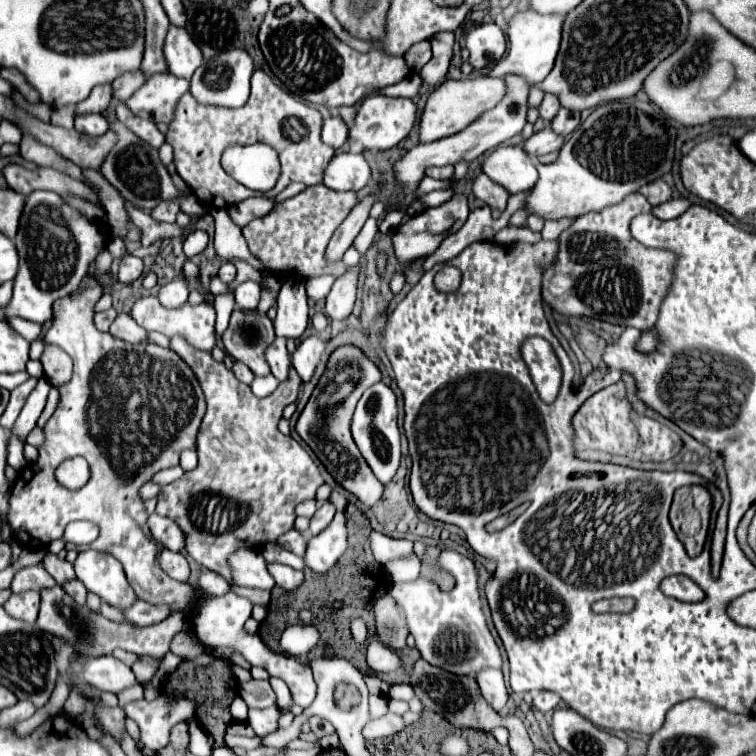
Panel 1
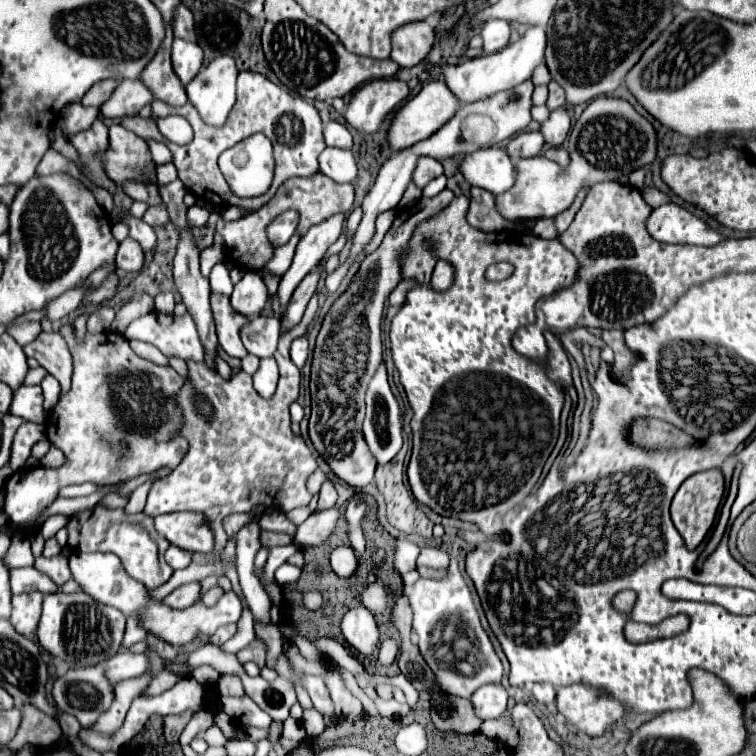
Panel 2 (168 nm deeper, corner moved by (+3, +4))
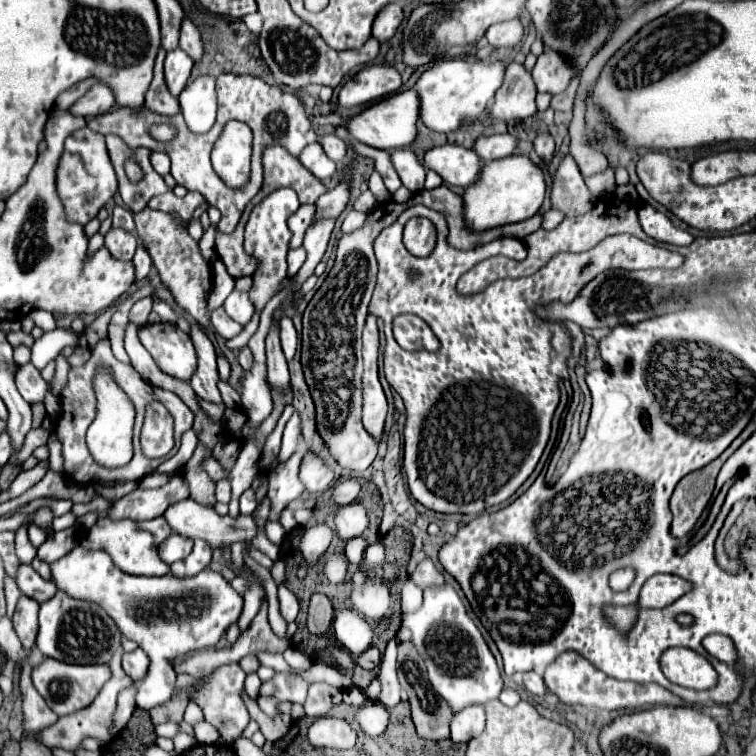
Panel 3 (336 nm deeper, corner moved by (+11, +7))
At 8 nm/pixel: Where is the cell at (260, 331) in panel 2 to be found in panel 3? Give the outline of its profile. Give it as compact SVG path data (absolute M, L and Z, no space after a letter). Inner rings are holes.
M219 307L219 309L215 309L215 311L211 313L211 323L213 323L213 329L215 329L223 339L233 339L233 337L239 335L241 329L243 329L239 323L235 323L235 321L225 313L223 307Z

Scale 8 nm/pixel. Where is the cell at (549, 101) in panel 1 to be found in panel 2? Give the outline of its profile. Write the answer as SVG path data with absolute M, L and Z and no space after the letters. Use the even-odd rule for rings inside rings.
M555 80L549 82L549 98L547 98L547 108L549 110L557 110L565 104L565 92L561 86L555 84Z

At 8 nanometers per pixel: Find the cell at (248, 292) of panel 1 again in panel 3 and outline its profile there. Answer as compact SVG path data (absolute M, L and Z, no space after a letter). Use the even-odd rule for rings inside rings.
M233 291L225 303L223 303L227 315L231 319L235 319L239 325L247 325L253 317L253 303L249 301L249 295L247 293L241 293L241 291Z

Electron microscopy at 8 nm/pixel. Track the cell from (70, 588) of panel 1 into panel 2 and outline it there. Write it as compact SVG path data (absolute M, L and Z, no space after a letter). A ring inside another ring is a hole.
M55 556L55 558L35 558L35 564L33 564L39 572L47 574L59 588L71 578L71 570L69 570L69 564L67 564L67 558L65 556Z

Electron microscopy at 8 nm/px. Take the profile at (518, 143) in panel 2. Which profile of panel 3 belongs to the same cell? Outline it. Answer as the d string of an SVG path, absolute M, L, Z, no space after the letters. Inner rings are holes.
M491 135L491 137L479 137L475 141L475 149L477 155L481 157L481 161L493 161L493 159L501 159L513 153L517 145L517 139L511 135Z

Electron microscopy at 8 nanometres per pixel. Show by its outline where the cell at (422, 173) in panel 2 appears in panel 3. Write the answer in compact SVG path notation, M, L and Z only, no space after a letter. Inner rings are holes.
M395 149L395 151L391 151L391 159L393 159L393 165L395 165L403 185L411 193L421 191L423 183L425 183L425 167L415 157L415 153L405 151L405 149Z

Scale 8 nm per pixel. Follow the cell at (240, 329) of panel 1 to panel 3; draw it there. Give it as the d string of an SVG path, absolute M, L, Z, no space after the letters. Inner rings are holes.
M145 207L143 211L133 213L133 221L135 221L139 243L151 255L153 265L159 271L161 283L171 291L177 307L181 307L201 327L211 329L211 321L207 315L207 297L213 287L213 275L211 275L209 261L205 261L199 251L199 243L187 233L185 225L181 225L179 221L173 221L169 213Z

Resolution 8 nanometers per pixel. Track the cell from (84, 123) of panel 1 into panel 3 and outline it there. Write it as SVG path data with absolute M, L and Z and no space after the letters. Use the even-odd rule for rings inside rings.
M89 127L71 133L65 139L65 149L61 161L57 163L57 195L61 197L61 205L65 205L65 217L69 217L69 221L77 221L79 225L87 225L115 193L117 177L107 155L105 137Z

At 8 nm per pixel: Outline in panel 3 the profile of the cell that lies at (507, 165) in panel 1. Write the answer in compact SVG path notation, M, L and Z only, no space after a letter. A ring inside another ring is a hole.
M441 145L425 151L423 165L441 175L445 183L465 189L475 183L483 163L473 149L459 145Z

